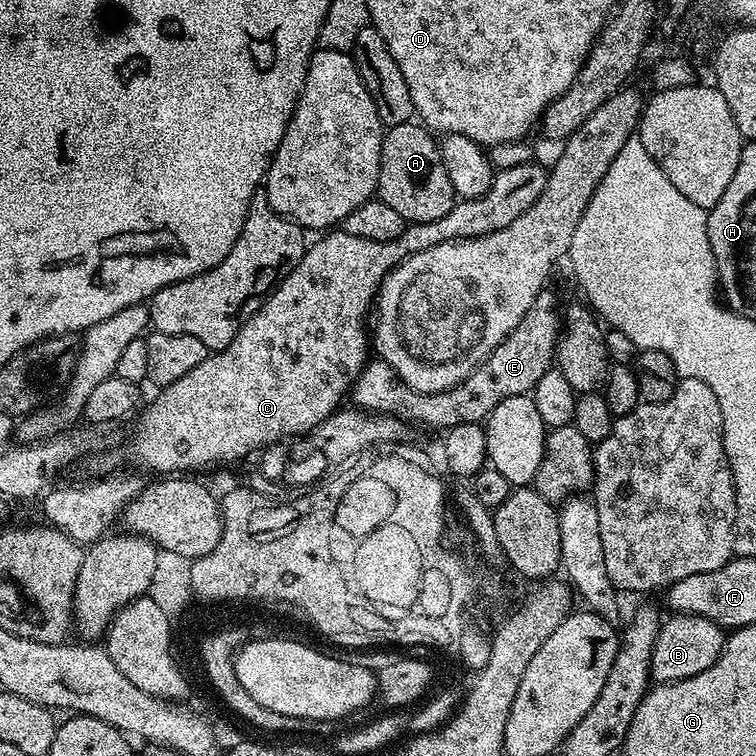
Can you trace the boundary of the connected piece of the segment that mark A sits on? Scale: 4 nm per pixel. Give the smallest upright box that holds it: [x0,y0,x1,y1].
[376,122,458,224]

